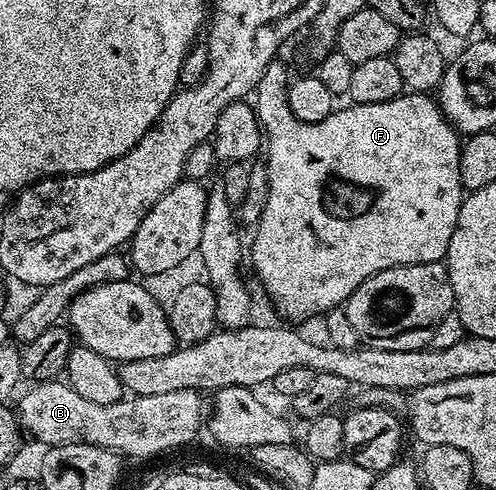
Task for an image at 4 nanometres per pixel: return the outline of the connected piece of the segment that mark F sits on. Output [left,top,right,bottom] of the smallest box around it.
[248,58,464,320]

